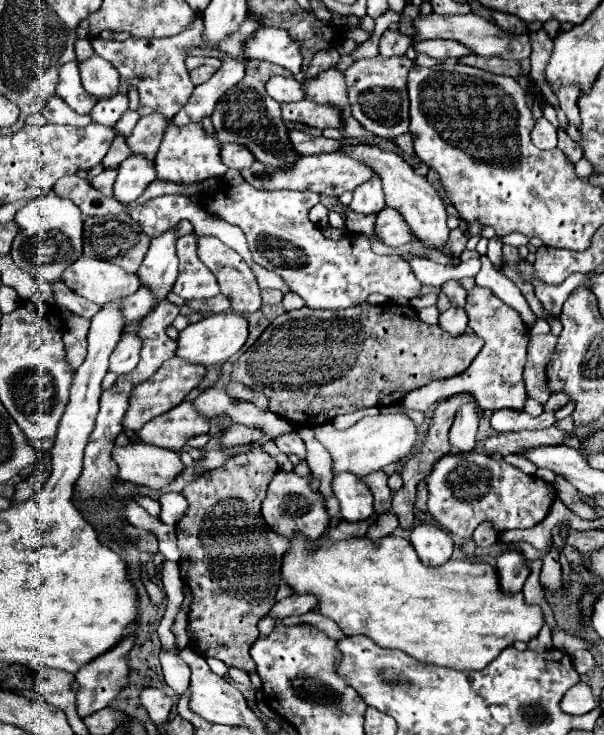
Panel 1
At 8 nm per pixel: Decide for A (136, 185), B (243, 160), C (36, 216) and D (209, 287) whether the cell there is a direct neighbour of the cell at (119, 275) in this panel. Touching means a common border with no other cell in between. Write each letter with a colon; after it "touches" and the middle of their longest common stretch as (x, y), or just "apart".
A: apart
B: apart
C: touches (69, 266)
D: apart

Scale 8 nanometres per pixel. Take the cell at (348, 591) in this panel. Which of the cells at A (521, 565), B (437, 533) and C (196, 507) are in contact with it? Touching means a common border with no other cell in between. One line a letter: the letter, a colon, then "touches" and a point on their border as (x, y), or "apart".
A: touches (501, 584)
B: touches (422, 561)
C: touches (282, 560)

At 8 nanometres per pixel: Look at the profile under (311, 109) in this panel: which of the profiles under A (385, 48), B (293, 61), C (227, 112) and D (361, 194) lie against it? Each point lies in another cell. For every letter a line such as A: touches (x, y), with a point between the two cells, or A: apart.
A: apart
B: apart
C: touches (281, 113)
D: apart

